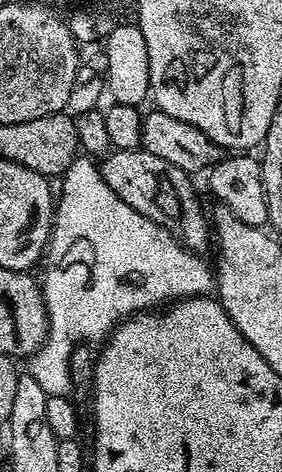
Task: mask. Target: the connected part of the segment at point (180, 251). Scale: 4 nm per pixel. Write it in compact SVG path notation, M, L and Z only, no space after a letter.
M78 155L64 176L60 177L59 184L61 192L59 188L53 214L53 232L49 235L47 259L43 264L45 277L39 280L45 313L49 319L49 332L40 350L27 360L28 376L39 382L46 396L62 395L61 372L69 372L69 359L75 346L89 342L85 340L104 341L118 322L130 316L156 309L178 298L204 296L215 288L215 276L210 265L208 268L198 253L189 251L166 228L131 210L131 206L127 206L127 202L123 202L123 198L119 198L119 194L115 194L107 182L103 182L100 167L88 155Z

